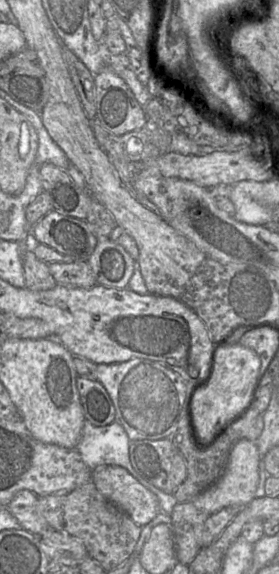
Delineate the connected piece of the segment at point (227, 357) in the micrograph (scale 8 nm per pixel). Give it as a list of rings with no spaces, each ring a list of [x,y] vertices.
[[[219,340],[214,349],[206,385],[198,389],[189,400],[189,408],[202,440],[209,440],[227,420],[246,406],[259,383],[260,367],[261,360],[256,352],[239,344],[239,340]]]

